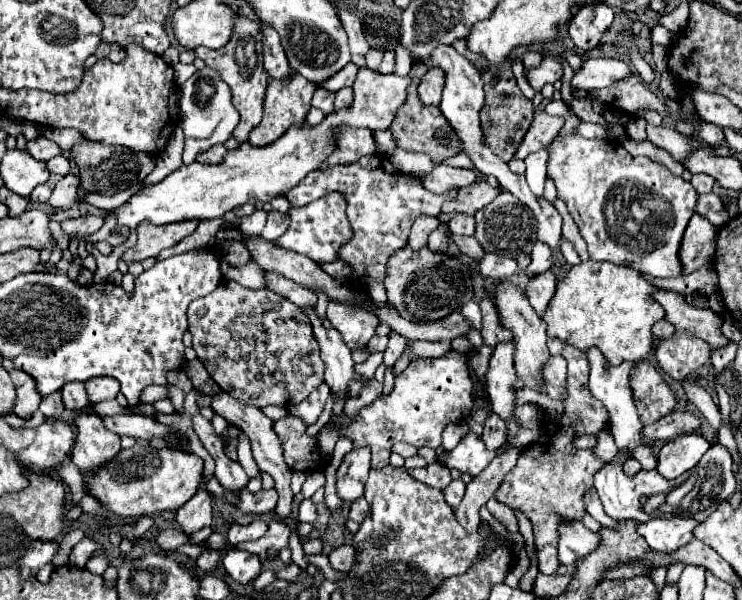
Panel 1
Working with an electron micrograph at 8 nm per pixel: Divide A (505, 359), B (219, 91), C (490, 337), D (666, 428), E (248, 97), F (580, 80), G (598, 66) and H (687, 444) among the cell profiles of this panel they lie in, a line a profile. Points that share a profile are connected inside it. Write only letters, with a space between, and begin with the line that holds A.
A
B
C
D
E
F G
H

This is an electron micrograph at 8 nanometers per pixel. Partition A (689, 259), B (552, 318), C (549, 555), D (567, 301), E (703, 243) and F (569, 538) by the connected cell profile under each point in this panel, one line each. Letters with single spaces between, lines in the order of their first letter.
A E
B D
C
F

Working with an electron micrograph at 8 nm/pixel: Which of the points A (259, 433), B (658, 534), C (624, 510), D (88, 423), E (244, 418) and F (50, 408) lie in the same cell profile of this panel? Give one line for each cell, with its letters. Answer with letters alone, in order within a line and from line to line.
A E
B
C
D
F

